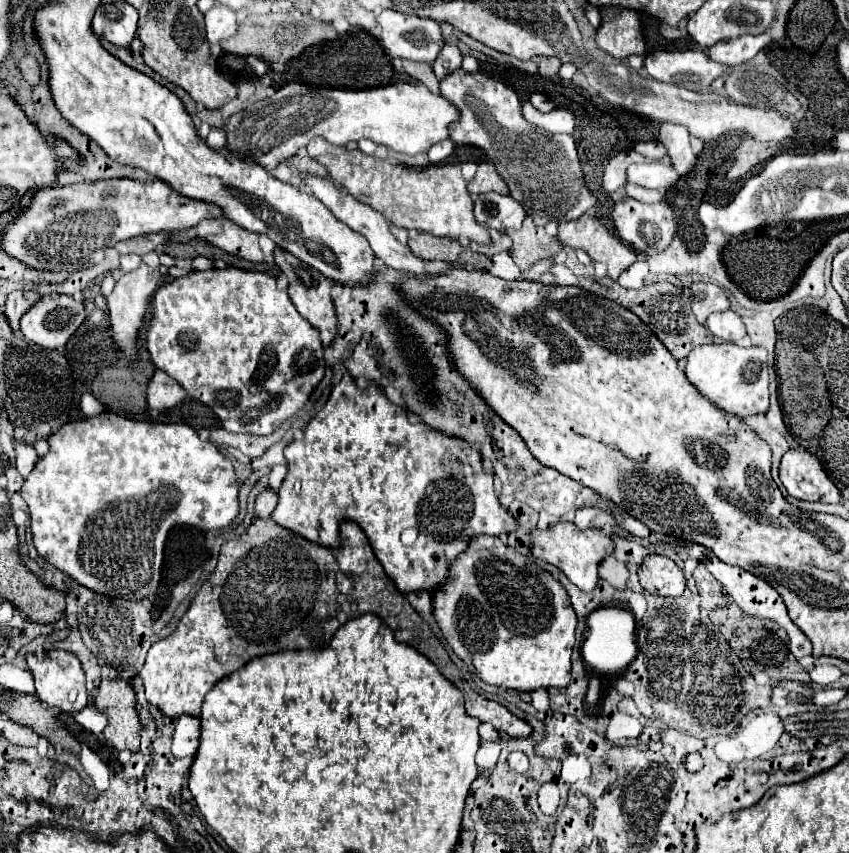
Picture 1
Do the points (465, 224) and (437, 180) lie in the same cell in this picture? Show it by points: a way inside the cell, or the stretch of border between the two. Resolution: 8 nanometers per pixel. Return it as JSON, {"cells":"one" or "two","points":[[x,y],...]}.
{"cells":"one","points":[[458,209]]}

